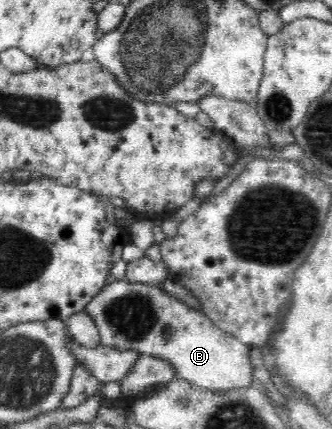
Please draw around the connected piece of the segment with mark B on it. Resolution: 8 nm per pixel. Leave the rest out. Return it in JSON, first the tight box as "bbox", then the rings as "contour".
{"bbox":[84,278,254,391],"contour":[[[127,278],[107,284],[85,306],[84,311],[96,323],[98,341],[103,346],[133,348],[141,356],[168,361],[178,379],[211,391],[248,389],[254,384],[249,348],[230,333],[219,329],[205,314],[188,308],[169,296],[157,284],[129,282]]]}

